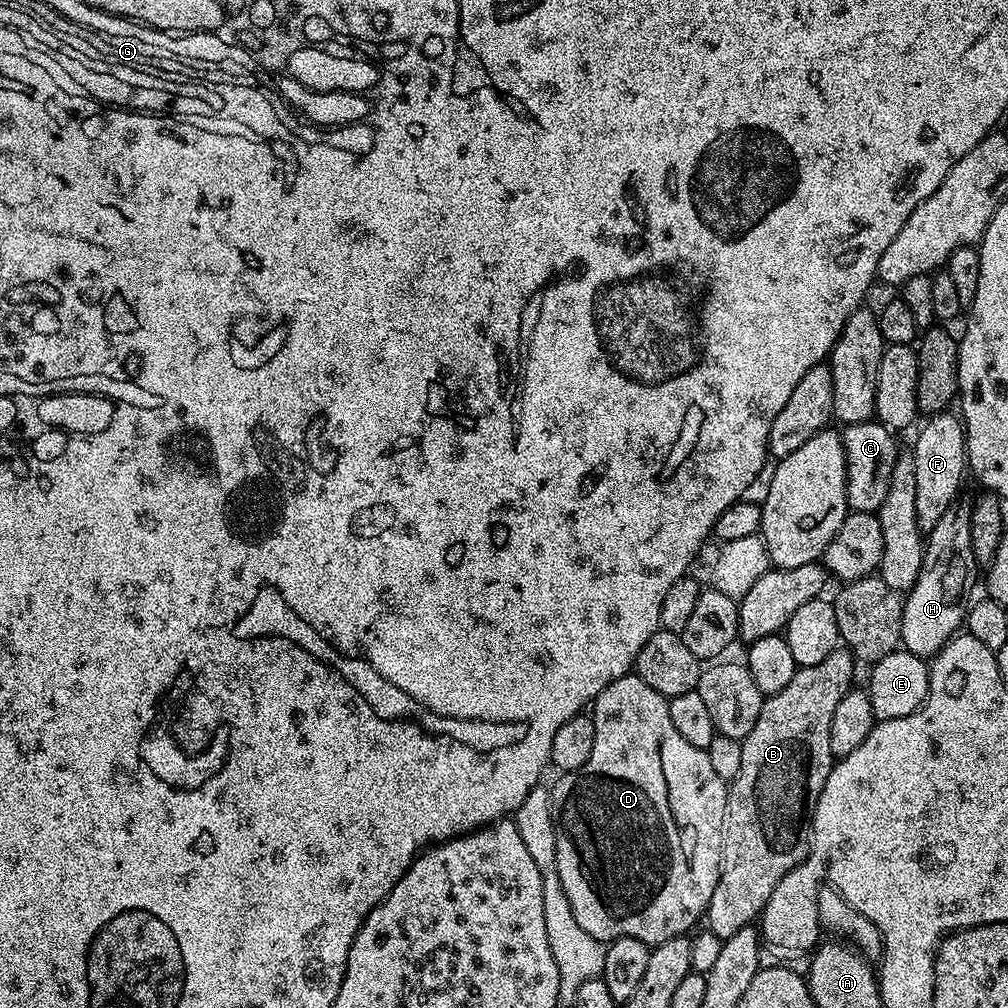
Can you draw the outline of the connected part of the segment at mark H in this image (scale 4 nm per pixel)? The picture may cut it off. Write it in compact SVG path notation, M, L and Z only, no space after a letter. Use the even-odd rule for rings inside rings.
M957 502L938 518L938 526L927 533L922 570L914 586L903 597L900 635L903 651L925 658L935 657L965 627L973 599L972 571L977 568L972 549L972 504Z

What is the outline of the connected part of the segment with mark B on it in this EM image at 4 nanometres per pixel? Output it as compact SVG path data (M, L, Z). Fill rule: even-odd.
M841 646L822 658L818 666L797 667L789 685L765 699L758 722L754 722L754 730L750 730L742 742L742 770L738 770L728 790L724 862L706 913L707 931L713 932L722 942L738 934L738 930L749 927L763 913L770 894L774 894L774 886L778 886L790 869L808 857L812 845L812 815L834 763L830 750L830 722L834 722L838 702L842 702L848 689L853 687L852 664L852 653Z

